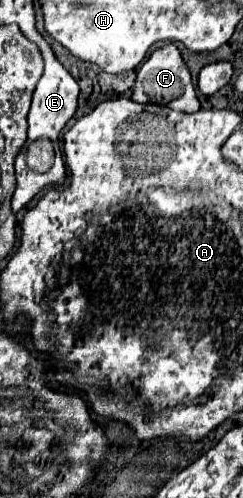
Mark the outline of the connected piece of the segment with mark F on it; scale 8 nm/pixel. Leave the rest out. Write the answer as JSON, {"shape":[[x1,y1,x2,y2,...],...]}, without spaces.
{"shape":[[165,44,157,50,153,50,149,54,149,58,139,66,131,100,143,102,143,104,149,104,149,102,161,104,161,106,167,106,167,108,179,110,179,112,197,112,199,110,199,100,197,100,197,94,195,94,195,88,191,82,189,68,185,66,181,52,177,50,175,44]]}

